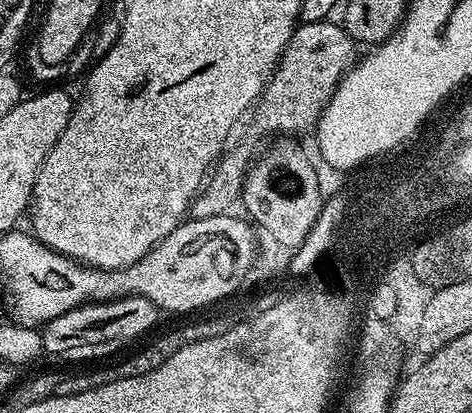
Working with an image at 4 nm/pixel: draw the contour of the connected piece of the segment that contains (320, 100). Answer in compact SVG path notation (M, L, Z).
M332 19L310 24L298 23L289 45L285 47L285 53L281 55L281 60L277 64L277 71L266 84L261 99L255 105L258 126L265 132L312 133L317 127L317 118L321 115L321 109L333 97L337 83L353 67L358 56L358 45L340 23Z

